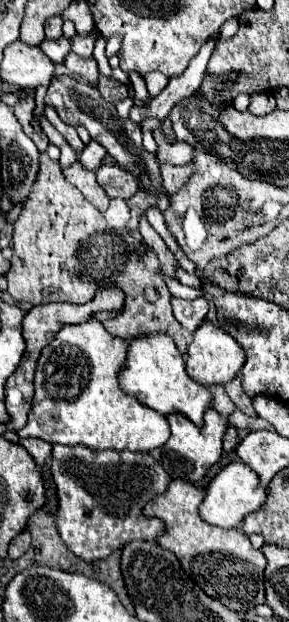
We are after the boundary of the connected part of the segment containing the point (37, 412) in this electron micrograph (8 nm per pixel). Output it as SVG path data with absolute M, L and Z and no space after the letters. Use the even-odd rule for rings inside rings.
M99 320L63 326L55 334L53 342L47 344L37 358L35 396L33 396L33 406L29 410L29 422L17 434L21 438L35 436L49 444L63 444L63 446L83 444L91 450L151 452L163 446L171 434L165 416L161 416L159 412L153 412L151 408L145 408L133 398L127 398L117 384L117 368L121 366L121 360L125 358L127 344L129 344L127 340L109 336L109 332L105 332Z

